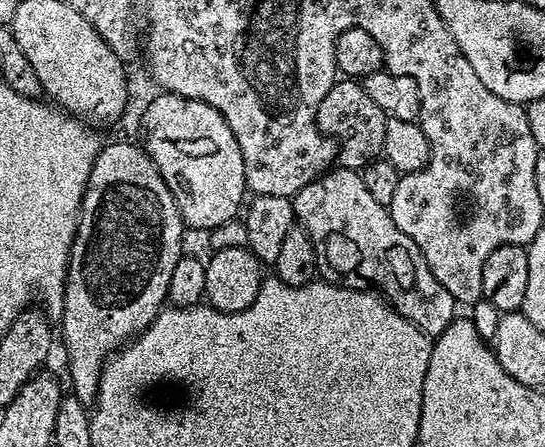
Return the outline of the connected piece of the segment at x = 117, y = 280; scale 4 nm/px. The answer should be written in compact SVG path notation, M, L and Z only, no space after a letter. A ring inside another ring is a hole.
M108 143L102 146L101 151L95 157L95 165L87 177L85 192L81 198L81 213L77 217L77 232L73 238L73 244L69 250L69 268L65 278L65 300L61 303L61 331L65 334L65 351L69 354L69 379L73 382L72 394L77 396L80 403L89 405L96 400L101 385L101 372L104 371L107 360L118 349L126 346L130 341L148 329L155 321L155 317L166 306L169 298L169 286L171 285L171 273L175 265L181 260L183 248L181 248L181 231L183 224L181 214L177 208L177 202L173 194L167 189L159 169L153 164L144 146L133 143Z

